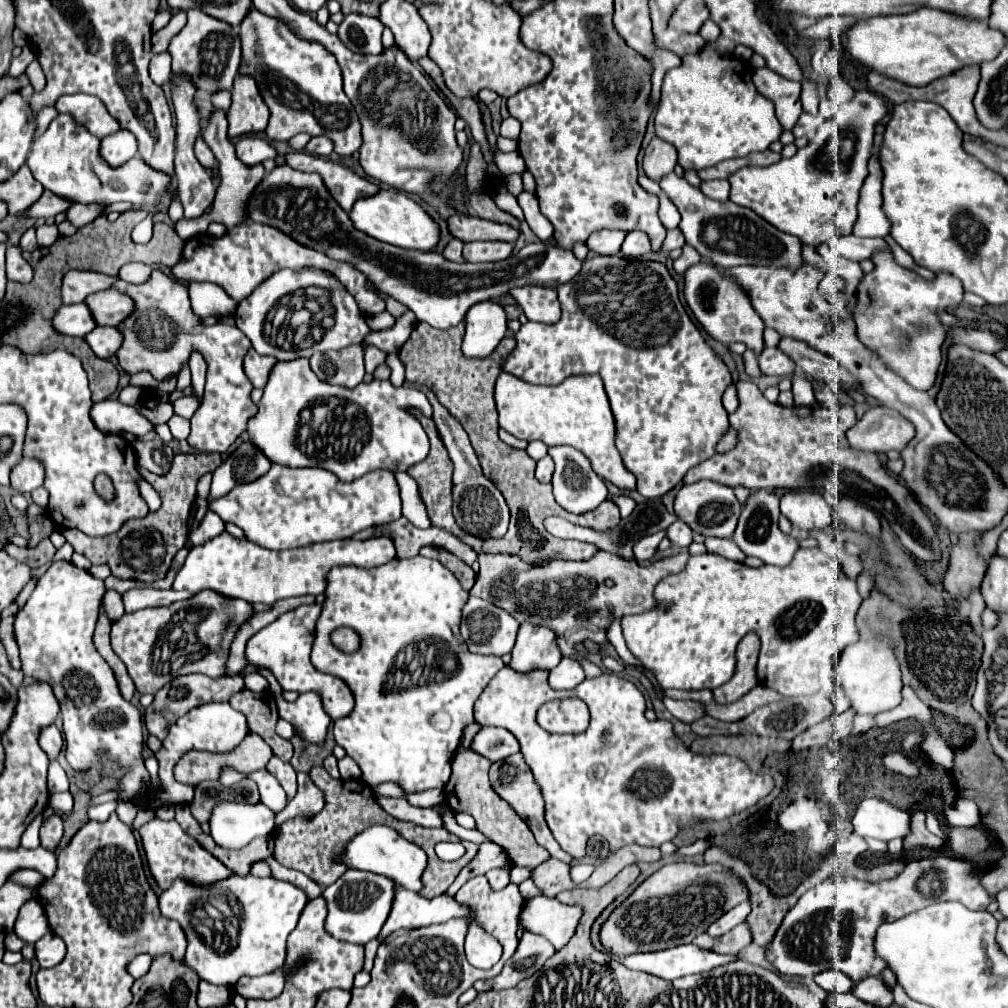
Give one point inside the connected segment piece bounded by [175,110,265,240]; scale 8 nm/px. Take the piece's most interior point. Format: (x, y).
(236, 181)

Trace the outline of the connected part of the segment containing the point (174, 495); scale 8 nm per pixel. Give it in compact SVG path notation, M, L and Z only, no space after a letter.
M203 452L203 454L177 454L173 458L171 470L165 476L145 472L145 468L137 466L141 476L159 492L161 508L157 512L149 512L143 518L127 520L121 530L117 530L115 534L109 534L105 538L91 538L79 530L61 530L61 534L67 538L67 542L75 548L71 562L83 570L89 570L91 564L105 562L105 564L109 564L113 576L117 576L117 578L133 578L131 572L145 572L145 576L153 576L153 582L163 578L167 574L177 550L185 546L185 540L189 534L189 516L191 516L193 502L195 502L195 484L203 474L215 470L219 464L221 464L221 454L217 454L217 452L205 454Z

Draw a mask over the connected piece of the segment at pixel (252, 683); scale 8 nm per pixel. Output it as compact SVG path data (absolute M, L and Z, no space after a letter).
M251 674L251 676L245 676L245 688L255 692L265 692L269 690L269 682L261 674Z

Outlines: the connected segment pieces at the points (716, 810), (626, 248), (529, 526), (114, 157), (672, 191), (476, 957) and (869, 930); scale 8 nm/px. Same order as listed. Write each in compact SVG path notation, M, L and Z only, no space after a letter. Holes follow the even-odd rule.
M503 668L495 674L489 686L475 702L475 720L481 726L503 726L521 744L521 754L529 764L533 778L537 780L545 800L545 820L559 846L581 860L585 844L593 834L605 836L611 850L619 850L625 844L661 846L673 840L681 828L689 828L707 820L727 820L729 816L757 804L771 788L771 776L759 776L751 772L745 762L735 756L701 756L689 752L681 740L675 738L673 726L667 720L649 722L643 714L645 698L631 682L605 672L597 678L587 678L575 690L551 690L547 684L547 672L537 670L529 674L517 674ZM583 698L591 712L591 724L583 734L551 734L543 730L535 716L537 710L549 700Z
M635 230L625 236L623 246L621 246L621 254L625 254L627 258L641 258L647 252L651 252L651 244L643 232Z
M419 322L413 328L409 340L399 350L399 358L405 364L405 380L433 390L433 394L437 396L437 400L441 400L441 404L449 410L449 414L461 422L461 426L471 438L471 444L477 452L477 458L481 462L485 476L501 490L509 506L511 522L509 522L507 536L501 540L493 540L491 554L515 554L515 556L521 556L523 560L529 560L529 564L537 564L537 566L549 564L551 560L589 560L597 552L595 544L555 538L553 534L547 534L547 530L543 528L543 518L555 514L579 526L587 526L593 530L607 530L619 524L621 520L619 508L611 500L605 500L595 510L579 514L579 516L563 510L551 494L551 484L541 484L535 478L533 474L535 460L531 460L525 450L515 450L497 436L499 426L497 426L497 410L493 402L493 386L495 386L497 376L503 370L505 358L515 348L515 340L511 336L505 336L499 348L487 358L481 358L481 360L465 358L461 354L461 338L465 332L463 328L465 328L463 322L449 330L435 330Z
M129 130L113 132L113 136L101 138L101 156L111 166L121 166L137 154L137 140Z
M671 172L665 176L659 186L665 190L665 194L671 198L671 202L681 212L681 224L679 230L685 236L685 242L693 246L703 260L719 264L721 268L729 266L775 266L775 268L801 268L803 256L801 256L801 240L795 236L789 236L777 228L773 228L769 222L759 218L753 210L745 206L737 206L731 200L717 202L701 194L699 188L693 188L687 184L685 178L675 176Z
M471 922L469 934L465 940L465 954L469 964L473 964L475 968L487 970L501 958L501 944L481 926Z
M935 856L933 860L931 858L913 860L893 880L881 880L875 884L835 874L823 880L821 884L817 884L815 888L807 890L797 900L797 904L785 914L781 928L777 928L771 944L767 944L767 960L781 974L787 974L787 976L815 976L817 972L837 968L857 984L869 976L877 976L885 968L885 962L873 950L875 930L883 922L893 922L909 912L917 912L929 904L947 902L947 900L961 902L969 910L985 910L987 904L991 902L991 896L979 884L979 876L973 874L973 866L969 862L947 858L947 856Z

